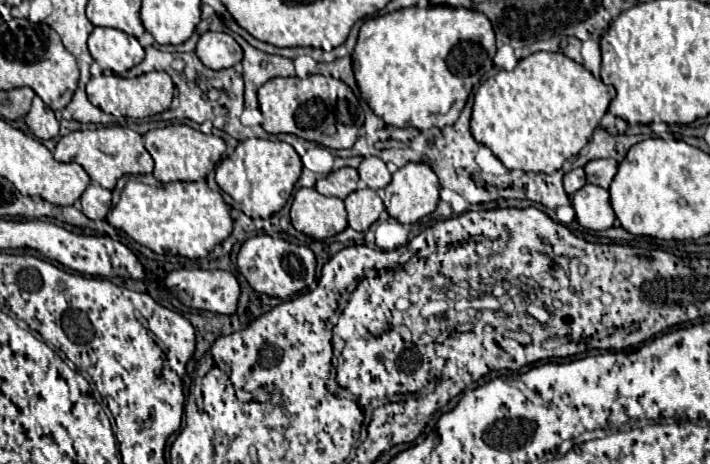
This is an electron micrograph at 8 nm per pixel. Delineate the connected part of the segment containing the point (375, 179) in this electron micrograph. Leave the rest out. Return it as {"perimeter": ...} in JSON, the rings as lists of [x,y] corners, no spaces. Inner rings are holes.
{"perimeter":[[[366,156],[358,166],[358,174],[360,174],[360,180],[366,182],[366,186],[372,190],[382,190],[392,180],[386,164],[376,156]]]}

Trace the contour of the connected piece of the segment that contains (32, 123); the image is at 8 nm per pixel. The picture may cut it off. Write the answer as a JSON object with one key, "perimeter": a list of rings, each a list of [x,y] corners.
{"perimeter":[[[37,95],[32,100],[32,108],[30,108],[28,116],[26,116],[26,124],[42,140],[54,138],[58,134],[58,130],[60,130],[60,124],[56,120],[54,112]]]}

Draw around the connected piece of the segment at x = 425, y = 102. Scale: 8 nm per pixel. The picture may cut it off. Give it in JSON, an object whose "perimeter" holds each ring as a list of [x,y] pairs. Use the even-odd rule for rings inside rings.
{"perimeter":[[[412,6],[364,20],[352,54],[352,66],[360,94],[376,116],[396,128],[414,126],[418,130],[428,130],[432,126],[444,128],[456,122],[474,84],[492,68],[494,54],[494,30],[484,14],[450,6]]]}

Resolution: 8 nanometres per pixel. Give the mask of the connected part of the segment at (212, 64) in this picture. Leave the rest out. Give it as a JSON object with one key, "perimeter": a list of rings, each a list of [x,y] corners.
{"perimeter":[[[204,32],[196,44],[200,62],[212,70],[232,68],[242,60],[240,44],[222,32]]]}

